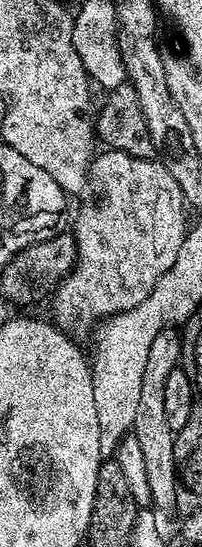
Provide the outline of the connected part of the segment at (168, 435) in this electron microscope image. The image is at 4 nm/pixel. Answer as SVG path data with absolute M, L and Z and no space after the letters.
M167 326L155 334L151 350L147 350L147 366L143 366L143 386L139 386L139 410L135 410L135 422L131 433L139 438L143 462L147 469L147 486L151 486L151 498L162 513L169 512L177 504L177 484L179 488L179 461L175 458L175 433L167 426L167 413L163 410L163 394L167 377L181 361L181 336L178 329Z

